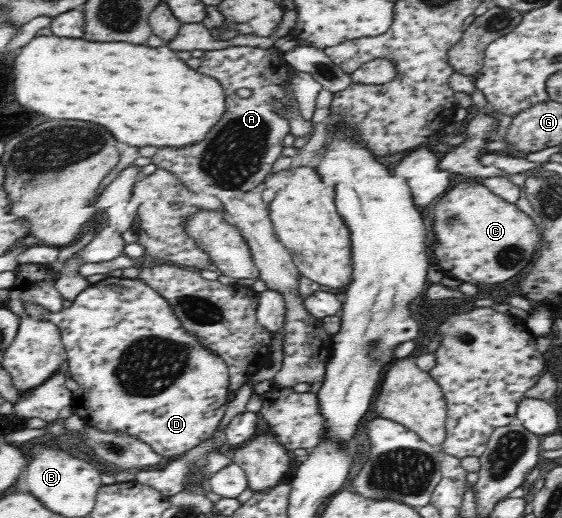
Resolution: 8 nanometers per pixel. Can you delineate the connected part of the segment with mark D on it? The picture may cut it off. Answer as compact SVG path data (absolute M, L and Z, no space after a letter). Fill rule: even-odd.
M109 277L102 282L91 284L80 292L72 301L72 306L63 309L60 313L54 313L48 316L48 320L58 325L62 342L65 346L67 354L68 368L70 369L70 377L78 383L78 389L72 392L71 406L74 413L84 419L85 423L92 423L96 427L104 430L124 431L136 438L140 438L141 442L148 443L154 449L154 453L162 455L164 458L176 456L178 458L188 450L198 446L202 442L210 439L215 430L219 428L221 420L227 412L227 398L230 386L229 368L226 361L211 350L204 348L195 336L188 332L182 323L173 313L172 307L165 298L162 298L155 290L140 280L125 280L123 277Z

